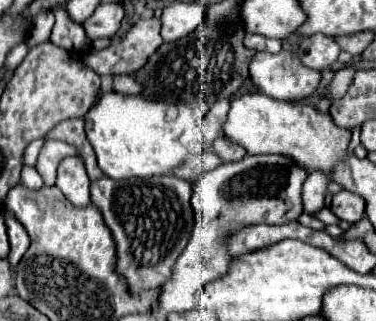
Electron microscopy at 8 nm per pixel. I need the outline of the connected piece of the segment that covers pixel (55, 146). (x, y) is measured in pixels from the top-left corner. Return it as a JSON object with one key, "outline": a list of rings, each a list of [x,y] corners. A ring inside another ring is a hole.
{"outline":[[[46,141],[44,143],[38,163],[36,163],[36,169],[44,177],[46,186],[55,185],[56,167],[60,163],[60,157],[68,157],[68,155],[78,155],[76,147],[72,147],[70,143],[64,143],[64,141]]]}

